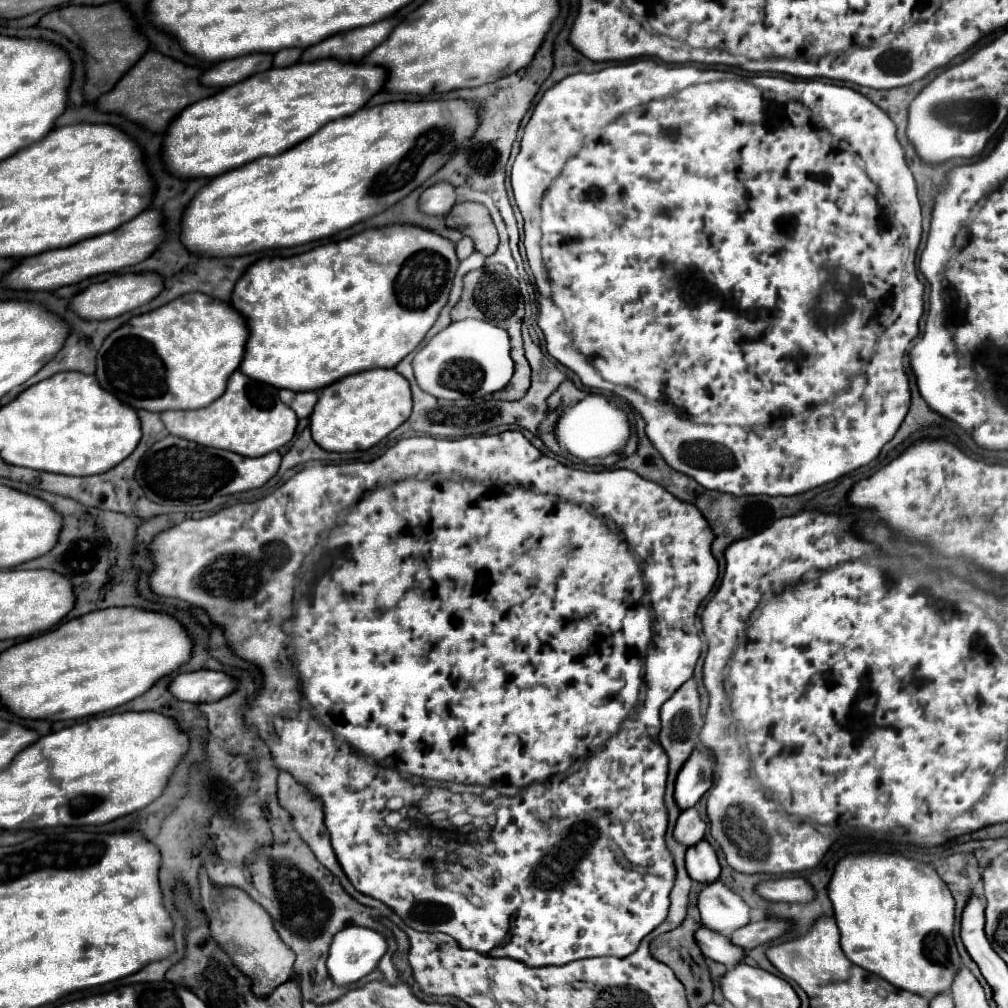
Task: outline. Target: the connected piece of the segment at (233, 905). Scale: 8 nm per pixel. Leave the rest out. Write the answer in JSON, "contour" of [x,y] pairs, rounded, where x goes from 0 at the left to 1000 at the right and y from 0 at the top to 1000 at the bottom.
{"contour":[[[198,864],[198,896],[208,912],[210,930],[226,947],[230,947],[234,959],[250,971],[250,983],[254,987],[270,985],[270,981],[292,967],[290,959],[294,947],[278,932],[270,910],[262,904],[262,900],[258,900],[252,892],[246,892],[242,884],[234,880],[214,880],[214,876],[210,876],[206,868]]]}

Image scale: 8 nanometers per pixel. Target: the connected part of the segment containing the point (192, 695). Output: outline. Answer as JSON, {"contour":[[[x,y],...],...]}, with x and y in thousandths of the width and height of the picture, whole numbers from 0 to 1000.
{"contour":[[[190,666],[190,668],[179,668],[171,674],[167,680],[167,686],[187,697],[208,697],[214,693],[220,693],[230,688],[234,682],[234,676],[218,666]]]}

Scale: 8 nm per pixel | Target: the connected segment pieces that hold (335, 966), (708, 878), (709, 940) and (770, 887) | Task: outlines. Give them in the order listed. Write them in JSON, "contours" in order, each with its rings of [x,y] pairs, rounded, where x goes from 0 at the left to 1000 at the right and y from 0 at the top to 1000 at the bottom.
{"contours":[[[[343,920],[333,926],[327,949],[325,967],[333,977],[347,977],[369,965],[383,945],[383,932],[363,920]]],[[[696,832],[694,836],[683,840],[681,860],[683,860],[683,866],[688,874],[694,874],[694,876],[712,874],[714,856],[712,856],[710,842],[700,832]]],[[[698,918],[692,920],[692,924],[690,924],[690,936],[692,936],[694,943],[698,945],[698,949],[708,951],[708,953],[718,955],[718,957],[734,955],[738,945],[740,945],[738,941],[734,943],[734,939],[724,936],[722,930],[718,930],[716,926],[710,926]]],[[[774,870],[762,872],[748,880],[748,884],[762,894],[780,894],[780,896],[798,896],[808,890],[808,882],[796,870]]]]}

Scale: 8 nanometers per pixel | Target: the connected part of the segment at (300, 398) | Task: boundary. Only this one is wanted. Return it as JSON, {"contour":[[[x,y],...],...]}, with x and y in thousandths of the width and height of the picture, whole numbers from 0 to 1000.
{"contour":[[[278,386],[278,396],[290,404],[294,408],[294,412],[300,414],[308,414],[312,408],[312,402],[315,398],[315,390],[313,388],[286,388],[286,386]]]}

